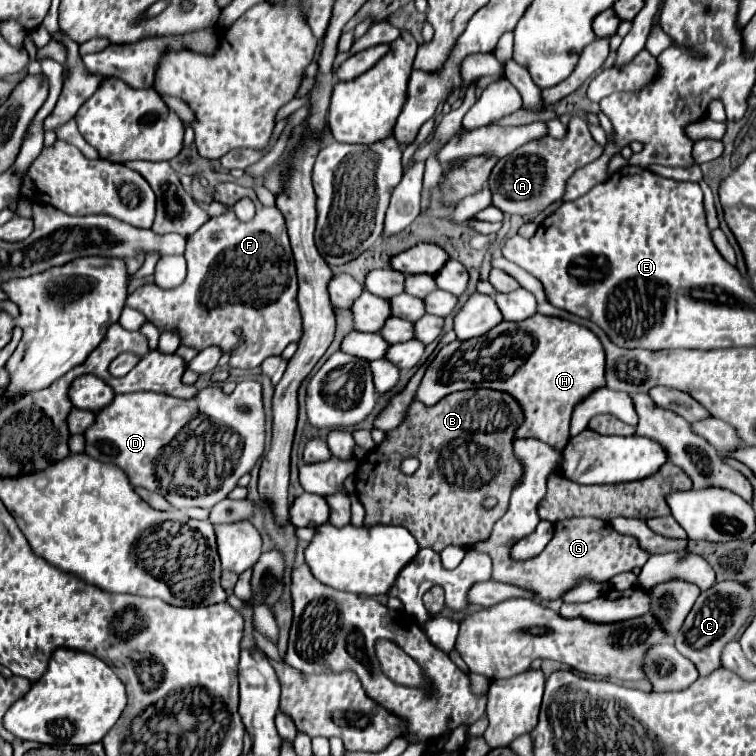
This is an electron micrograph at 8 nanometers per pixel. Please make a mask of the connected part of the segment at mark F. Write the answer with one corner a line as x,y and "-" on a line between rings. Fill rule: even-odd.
218,184
214,198
228,206
236,204
238,198
250,198
256,204
256,216
248,224
240,222
232,210
222,216
210,218
186,240
184,257
187,263
187,275
176,290
160,290
156,284
144,284
132,294
128,294
126,304
142,312
160,332
174,332
182,344
204,350
212,344
218,344
222,352
232,352
232,368
256,368
264,358
282,354
290,342
298,342
302,336
302,318
296,302
296,268
286,234
284,214
276,214
272,206
264,206
252,188
238,184
-
234,330
242,330
242,338
236,338

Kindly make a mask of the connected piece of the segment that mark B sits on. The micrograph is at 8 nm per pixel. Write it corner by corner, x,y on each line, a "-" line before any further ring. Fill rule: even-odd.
490,388
452,392
434,406
426,406
418,400
412,402
406,420
396,430
388,432
380,446
364,456
358,472
354,474
356,496
366,508
364,526
402,526
416,538
420,548
432,548
434,552
440,552
444,546
448,546
448,542
454,546
472,546
474,542
488,538
494,522
508,510
510,486
524,476
524,466
514,454
514,434
522,422
524,412
518,400
508,392
-
410,456
420,460
420,468
412,476
404,476
400,464
-
486,498
496,498
498,504
494,508
484,508
482,502

